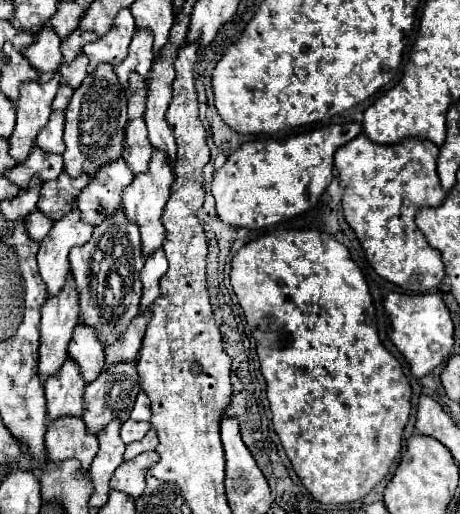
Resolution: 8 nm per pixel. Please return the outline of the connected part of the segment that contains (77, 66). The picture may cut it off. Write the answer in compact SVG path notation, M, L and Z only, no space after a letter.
M81 53L79 57L75 57L75 61L71 61L71 63L65 61L65 63L59 67L61 83L75 89L75 87L85 79L85 75L87 75L87 65L89 65L89 61L87 61L87 57L85 57L83 53Z

